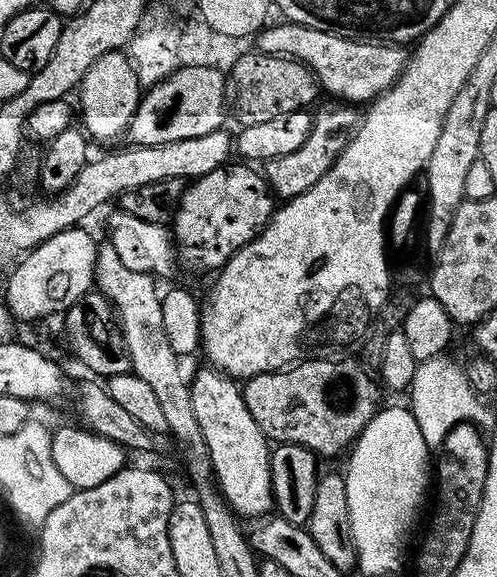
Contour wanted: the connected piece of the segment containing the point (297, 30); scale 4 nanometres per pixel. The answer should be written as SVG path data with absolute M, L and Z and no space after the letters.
M272 24L258 34L258 52L272 53L278 57L294 57L303 65L308 65L326 92L328 89L335 99L342 99L347 103L370 103L380 97L403 74L403 66L409 56L408 50L398 45L342 37L336 33L310 29L307 25L282 24Z

